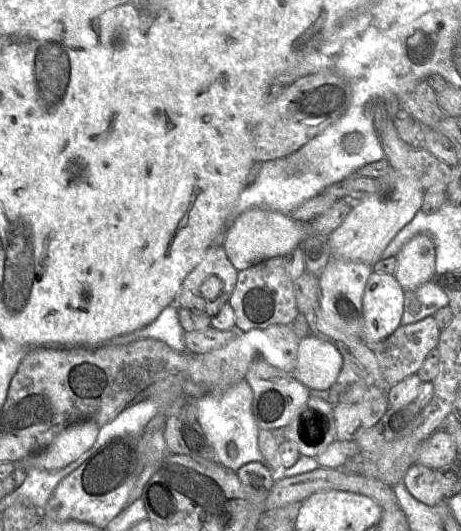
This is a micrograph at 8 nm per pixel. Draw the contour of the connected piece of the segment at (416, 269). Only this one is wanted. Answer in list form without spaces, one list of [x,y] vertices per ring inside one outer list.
[[[427,233],[410,239],[396,255],[395,278],[404,290],[415,289],[432,279],[435,273],[435,244]]]

